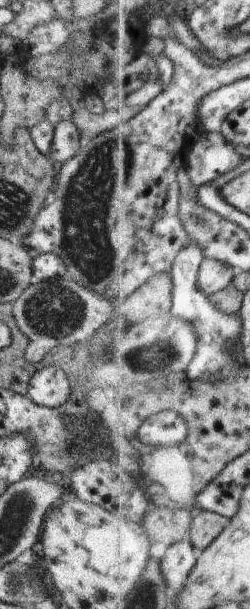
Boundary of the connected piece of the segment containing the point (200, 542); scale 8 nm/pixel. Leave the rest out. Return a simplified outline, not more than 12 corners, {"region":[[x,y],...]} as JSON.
{"region":[[213,511],[194,518],[189,539],[206,551],[230,526]]}

